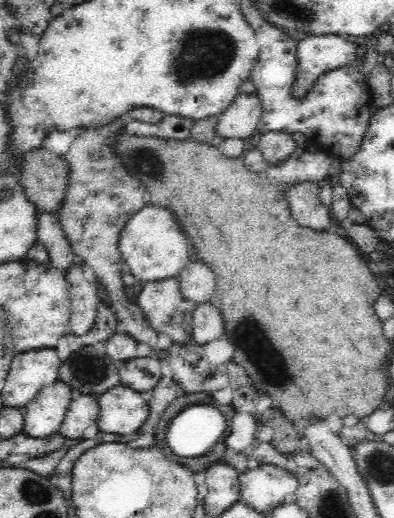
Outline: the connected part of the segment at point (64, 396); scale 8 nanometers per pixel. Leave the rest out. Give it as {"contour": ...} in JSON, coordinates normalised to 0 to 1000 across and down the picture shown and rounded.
{"contour":[[[157,736],[114,745],[79,778],[51,788],[63,820],[58,836],[109,847],[145,836],[190,757]]]}

